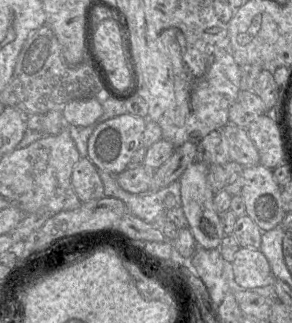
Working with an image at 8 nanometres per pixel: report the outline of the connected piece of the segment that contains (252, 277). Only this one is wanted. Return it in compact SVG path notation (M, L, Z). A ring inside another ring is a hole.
M240 247L231 263L234 281L239 287L253 289L273 284L269 262L259 249Z

